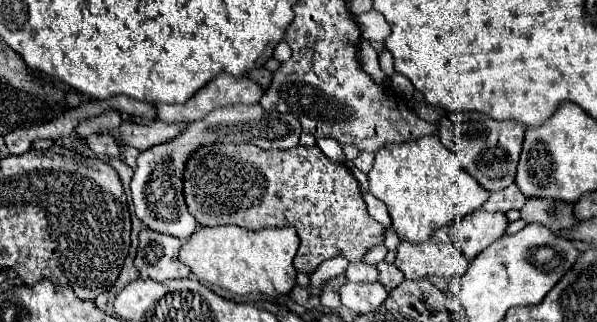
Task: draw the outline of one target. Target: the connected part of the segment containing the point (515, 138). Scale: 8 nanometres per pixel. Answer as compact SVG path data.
M448 110L438 122L438 136L460 160L460 166L488 192L504 190L514 182L516 164L524 142L524 124L516 120L494 120L482 112Z

